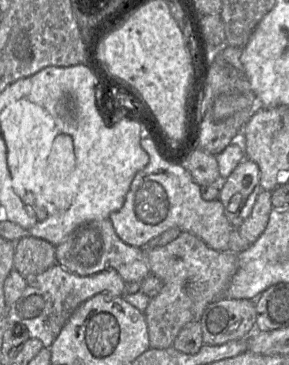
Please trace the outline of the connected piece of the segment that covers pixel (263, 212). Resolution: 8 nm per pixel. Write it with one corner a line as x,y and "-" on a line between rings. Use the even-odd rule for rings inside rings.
261,190
249,216
237,228
239,234
250,244
254,243
265,230
272,210
271,191

